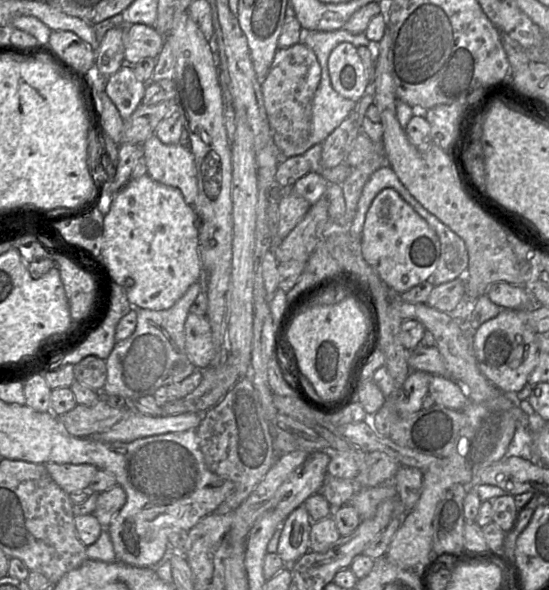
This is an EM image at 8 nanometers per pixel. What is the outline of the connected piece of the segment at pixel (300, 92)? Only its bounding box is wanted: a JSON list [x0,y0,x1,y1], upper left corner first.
[261,42,321,143]

